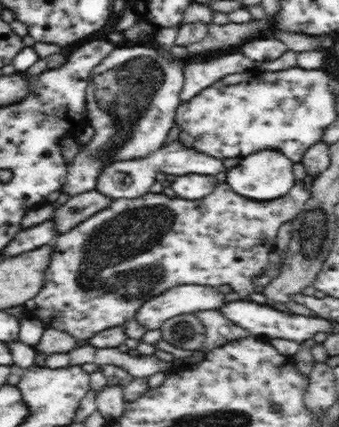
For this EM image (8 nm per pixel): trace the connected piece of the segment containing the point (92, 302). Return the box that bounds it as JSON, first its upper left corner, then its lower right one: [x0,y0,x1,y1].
[23,181,312,340]

